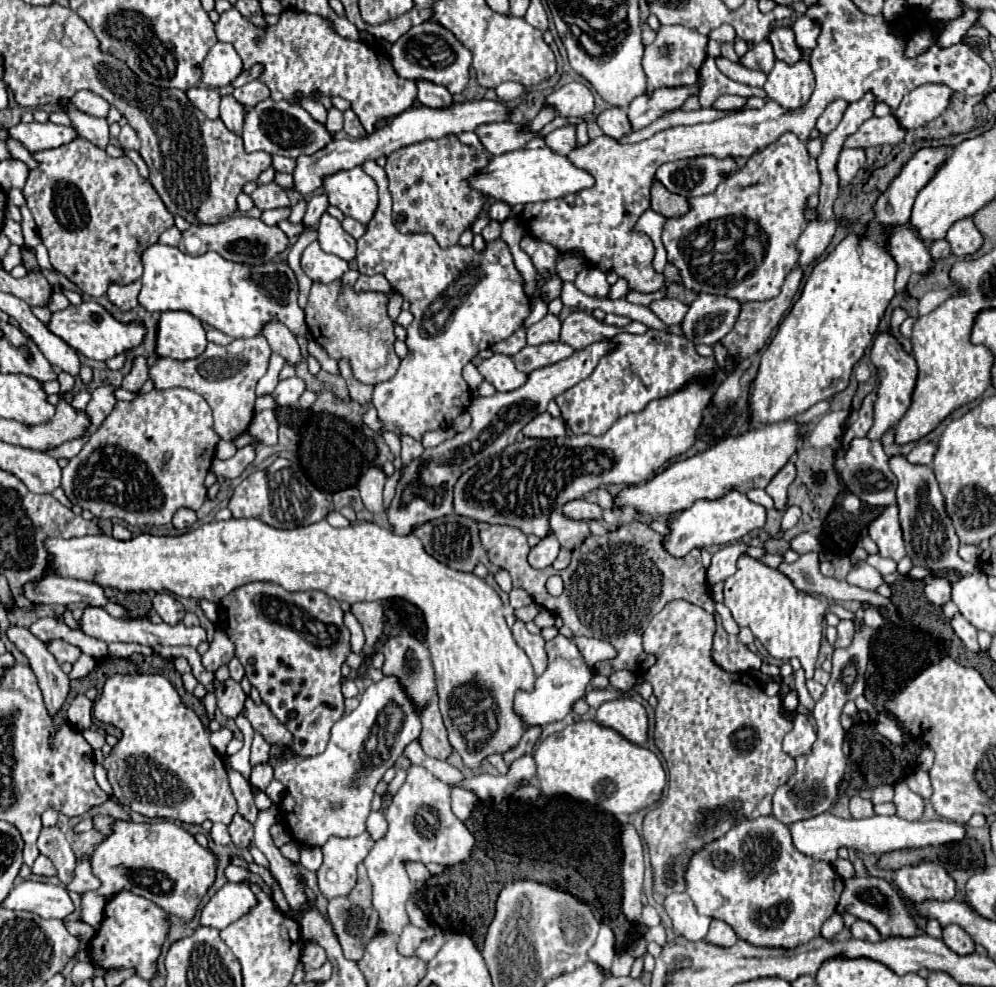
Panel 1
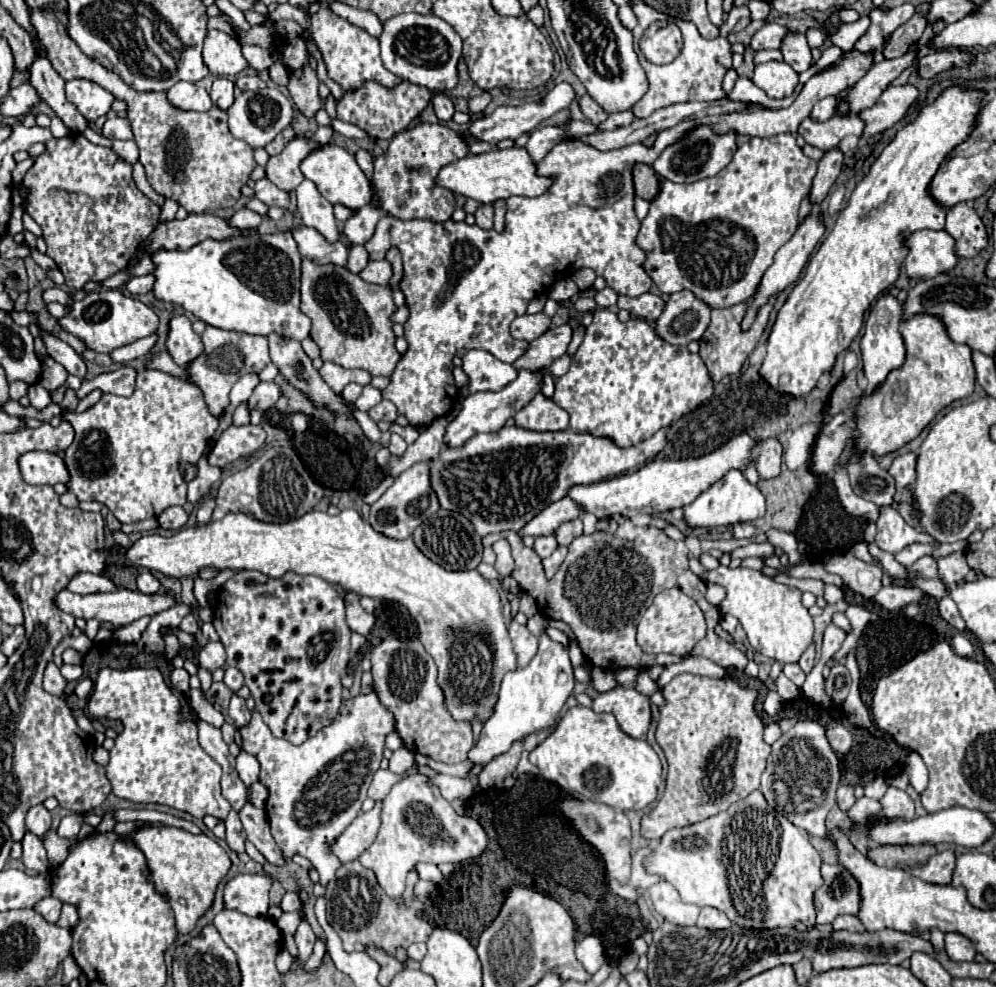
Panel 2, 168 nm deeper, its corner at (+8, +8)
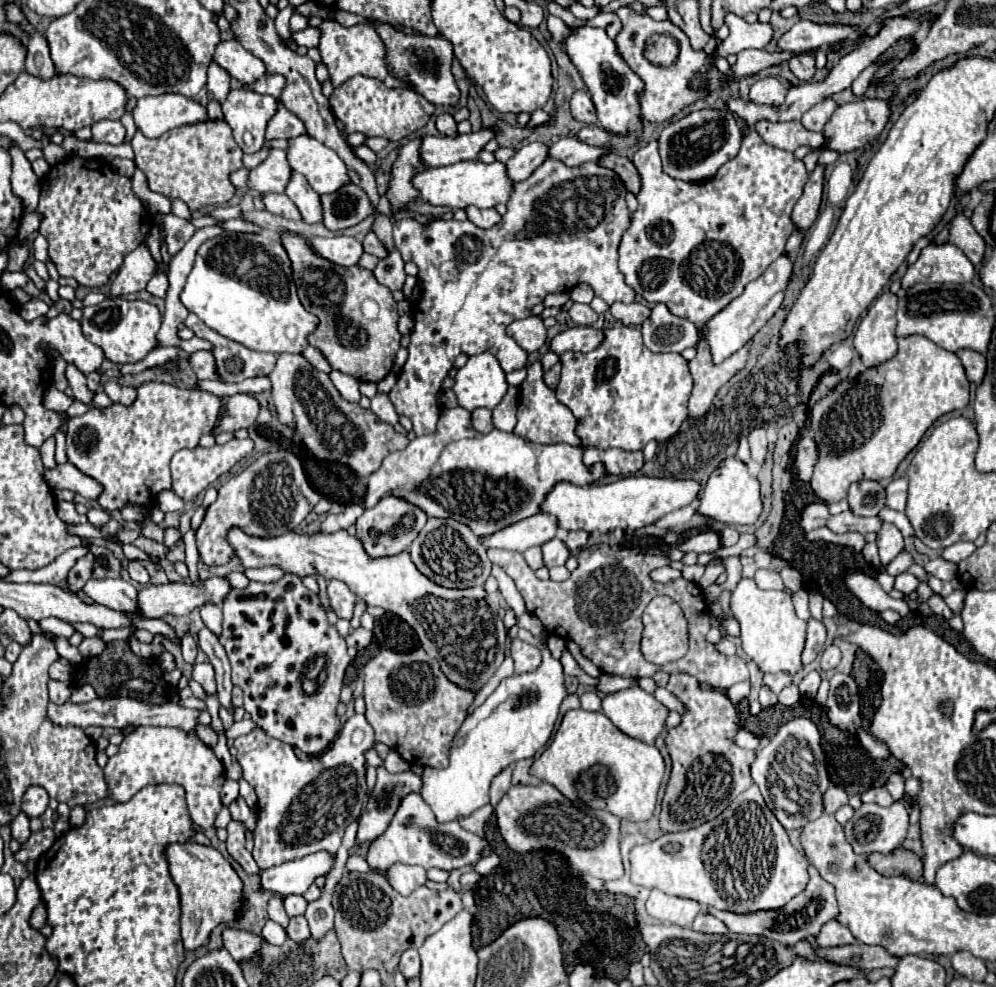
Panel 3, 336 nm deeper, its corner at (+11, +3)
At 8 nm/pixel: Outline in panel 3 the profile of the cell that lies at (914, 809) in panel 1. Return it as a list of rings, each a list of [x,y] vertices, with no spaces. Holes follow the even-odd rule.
[[[901,801],[893,803],[891,807],[879,807],[875,803],[869,803],[869,805],[861,805],[855,811],[855,815],[845,823],[845,837],[851,843],[853,851],[859,855],[873,853],[873,851],[891,853],[897,847],[901,847],[901,843],[905,841],[907,827],[909,827],[909,813]]]

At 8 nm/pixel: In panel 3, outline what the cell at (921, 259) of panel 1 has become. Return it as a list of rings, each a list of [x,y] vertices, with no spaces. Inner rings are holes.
[[[927,245],[919,259],[907,269],[901,279],[903,289],[915,283],[969,283],[975,277],[975,267],[965,253],[951,245]]]

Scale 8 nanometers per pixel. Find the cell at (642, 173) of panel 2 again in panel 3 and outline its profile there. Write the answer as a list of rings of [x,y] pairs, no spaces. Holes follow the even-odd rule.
[[[607,153],[599,159],[599,165],[615,171],[619,175],[619,179],[625,183],[625,187],[631,191],[631,193],[639,193],[639,187],[641,187],[641,179],[639,179],[639,173],[635,169],[635,165],[627,159],[627,157],[621,157],[617,153]]]

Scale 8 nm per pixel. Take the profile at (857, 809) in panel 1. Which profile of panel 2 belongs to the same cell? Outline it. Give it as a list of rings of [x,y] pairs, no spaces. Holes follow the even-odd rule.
[[[840,786],[838,788],[838,806],[848,812],[856,802],[856,796],[854,796],[854,788],[852,786]]]

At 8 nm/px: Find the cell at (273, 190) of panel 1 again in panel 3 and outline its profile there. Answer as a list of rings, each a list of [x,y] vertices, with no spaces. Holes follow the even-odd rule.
[[[285,193],[263,195],[263,203],[265,203],[267,211],[273,213],[273,215],[283,215],[285,219],[301,219],[297,205]]]

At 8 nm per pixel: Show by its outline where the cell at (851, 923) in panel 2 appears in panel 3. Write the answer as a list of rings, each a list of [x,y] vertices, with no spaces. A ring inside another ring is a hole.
[[[827,921],[821,927],[815,941],[817,941],[819,949],[829,949],[829,947],[837,947],[837,945],[851,945],[851,943],[855,943],[855,937],[851,935],[851,931],[845,925],[841,925],[837,921]]]

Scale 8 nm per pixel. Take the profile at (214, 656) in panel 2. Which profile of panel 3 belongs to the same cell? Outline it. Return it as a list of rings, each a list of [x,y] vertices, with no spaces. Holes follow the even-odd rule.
[[[195,663],[193,665],[193,679],[201,683],[205,695],[215,695],[215,671],[211,663]]]

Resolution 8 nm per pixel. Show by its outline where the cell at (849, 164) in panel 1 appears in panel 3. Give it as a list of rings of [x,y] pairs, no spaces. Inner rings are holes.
[[[823,165],[815,167],[815,171],[811,173],[811,177],[805,183],[805,191],[803,191],[801,199],[797,201],[797,205],[793,207],[793,213],[791,213],[795,227],[803,233],[817,219],[817,211],[821,205],[821,191],[823,191],[823,169],[825,169]]]

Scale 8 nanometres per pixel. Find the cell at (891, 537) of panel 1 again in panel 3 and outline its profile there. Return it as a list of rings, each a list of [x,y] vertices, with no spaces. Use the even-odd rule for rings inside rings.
[[[883,523],[881,531],[877,533],[877,547],[881,557],[881,567],[885,567],[887,563],[891,563],[891,559],[895,559],[903,551],[901,531],[891,523]]]

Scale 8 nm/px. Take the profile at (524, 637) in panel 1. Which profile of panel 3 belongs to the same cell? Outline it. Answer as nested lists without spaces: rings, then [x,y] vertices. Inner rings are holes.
[[[513,639],[511,657],[515,661],[515,673],[529,673],[541,665],[541,651],[521,639]]]

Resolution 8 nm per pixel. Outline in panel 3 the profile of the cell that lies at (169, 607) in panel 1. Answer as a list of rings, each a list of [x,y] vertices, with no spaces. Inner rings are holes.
[[[129,561],[127,571],[129,571],[131,579],[137,581],[137,583],[147,583],[149,581],[149,573],[147,573],[147,569],[139,561]]]

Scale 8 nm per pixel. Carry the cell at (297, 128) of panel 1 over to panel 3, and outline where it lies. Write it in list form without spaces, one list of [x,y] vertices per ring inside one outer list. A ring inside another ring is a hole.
[[[247,87],[233,89],[223,101],[223,115],[233,129],[237,145],[245,153],[257,153],[265,141],[267,121],[277,111],[277,99],[259,95]]]

